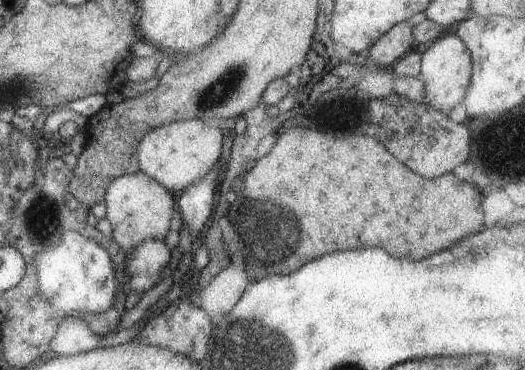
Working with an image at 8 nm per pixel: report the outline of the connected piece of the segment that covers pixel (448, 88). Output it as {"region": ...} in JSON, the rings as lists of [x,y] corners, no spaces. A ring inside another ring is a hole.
{"region":[[[445,32],[439,39],[429,43],[427,49],[421,54],[420,75],[423,83],[423,100],[421,103],[435,109],[437,113],[444,116],[463,103],[465,91],[469,87],[471,73],[470,53],[466,44],[457,37],[457,34],[447,34]]]}

